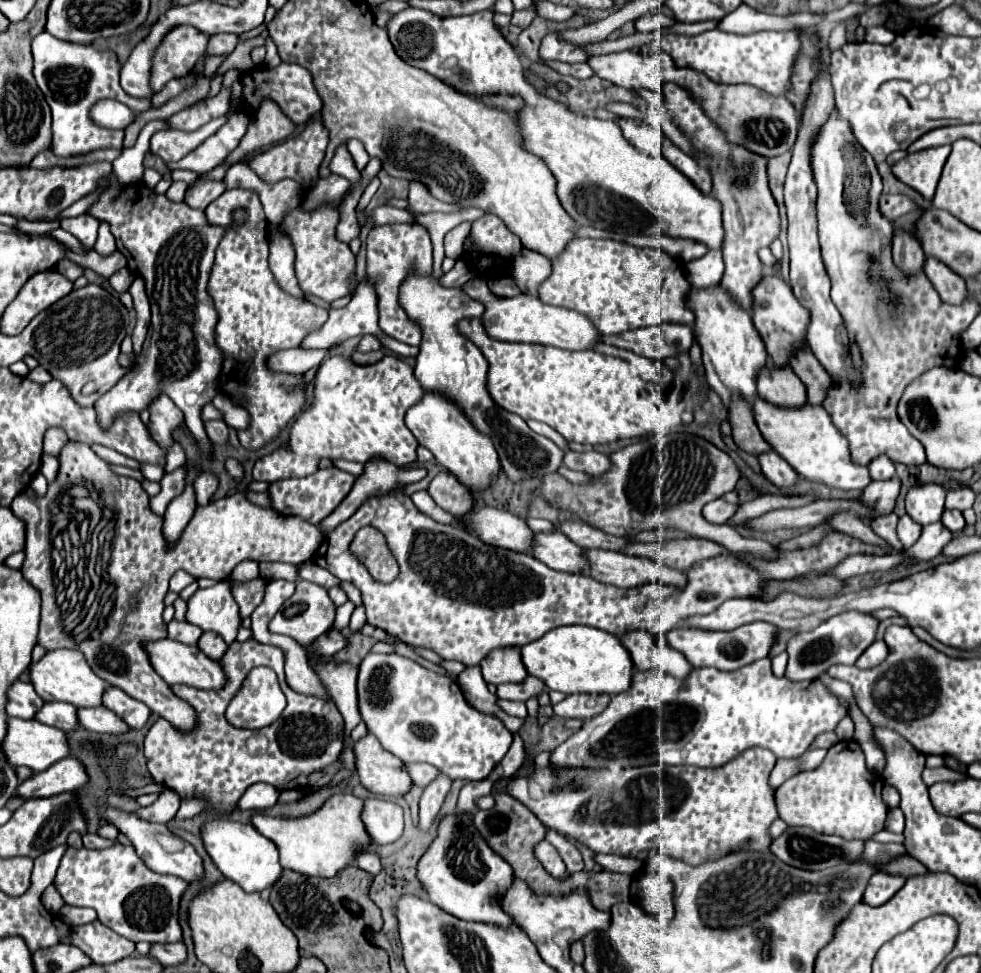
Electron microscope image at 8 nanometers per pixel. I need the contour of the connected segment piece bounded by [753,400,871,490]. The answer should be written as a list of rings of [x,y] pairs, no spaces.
[[[755,400],[753,414],[763,438],[805,480],[819,482],[839,490],[863,490],[871,482],[869,468],[853,462],[847,438],[835,428],[831,416],[823,406],[807,404],[797,410],[787,410],[787,408],[775,408],[765,400]]]

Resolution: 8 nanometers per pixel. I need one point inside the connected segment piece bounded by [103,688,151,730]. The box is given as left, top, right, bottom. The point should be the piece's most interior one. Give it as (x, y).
(134, 712)

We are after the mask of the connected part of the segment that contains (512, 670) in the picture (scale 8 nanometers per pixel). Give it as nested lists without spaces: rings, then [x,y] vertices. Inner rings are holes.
[[[497,648],[481,660],[481,670],[485,682],[495,686],[503,682],[523,682],[523,676],[527,676],[519,648]]]

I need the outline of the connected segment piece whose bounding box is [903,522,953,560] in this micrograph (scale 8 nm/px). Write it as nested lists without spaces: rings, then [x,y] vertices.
[[[935,522],[935,524],[925,526],[917,544],[903,554],[915,556],[919,560],[931,560],[943,552],[943,548],[949,544],[949,540],[953,540],[953,534],[941,522]]]

